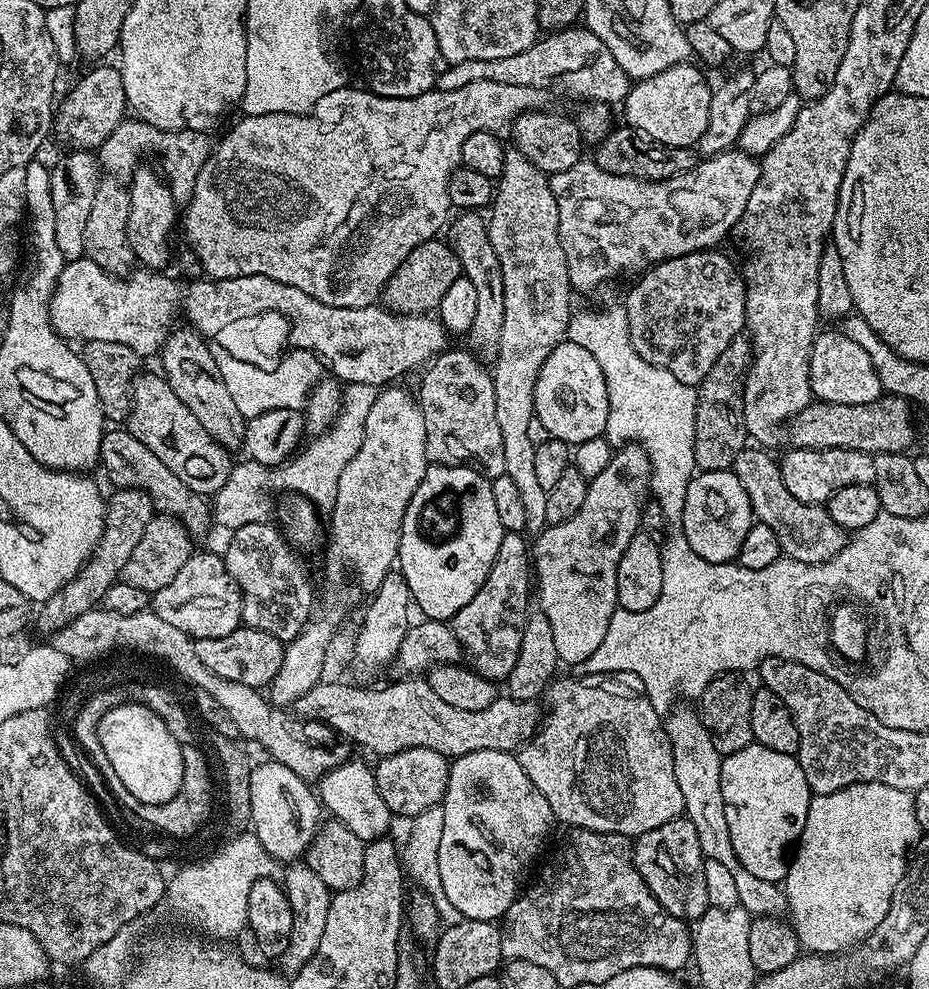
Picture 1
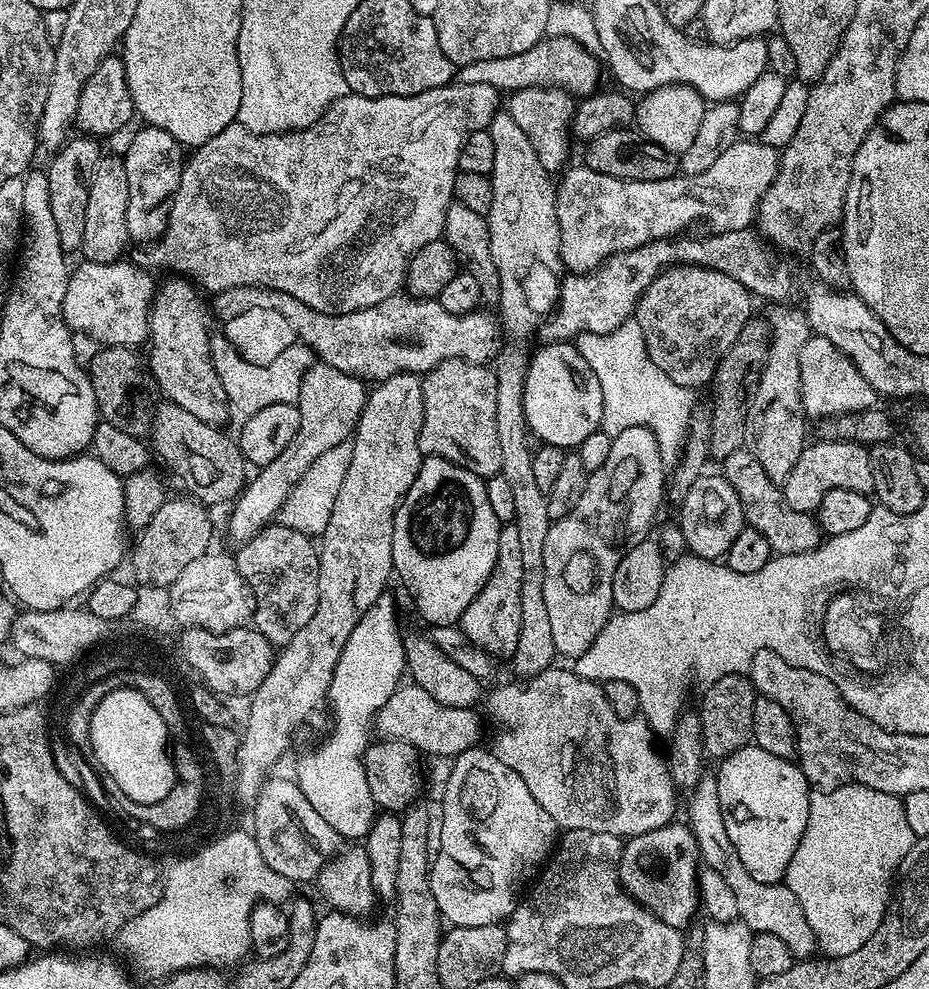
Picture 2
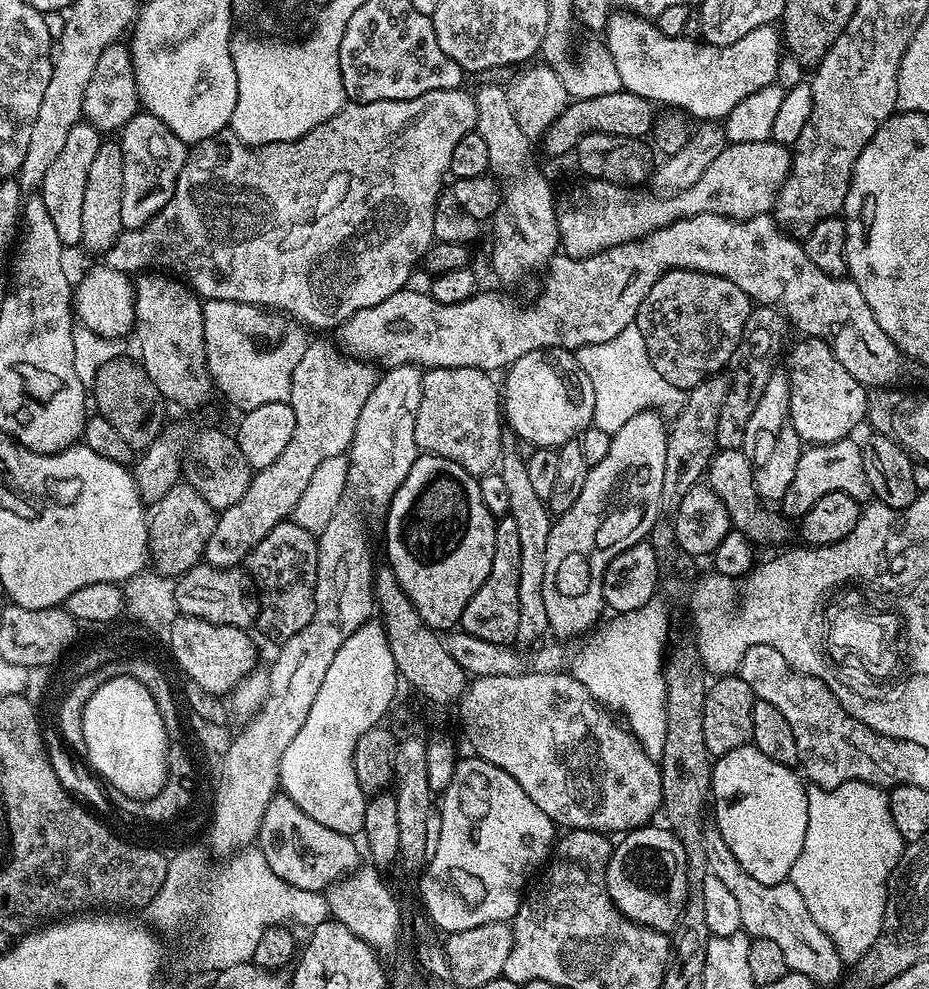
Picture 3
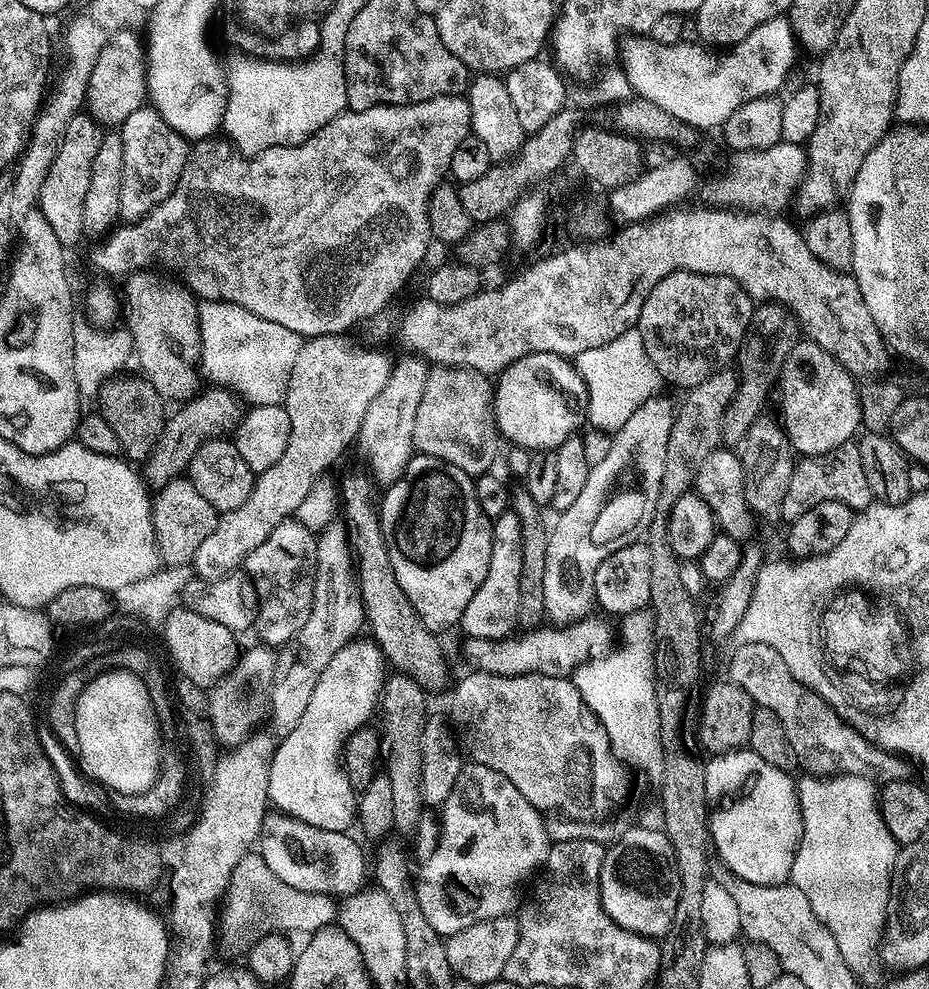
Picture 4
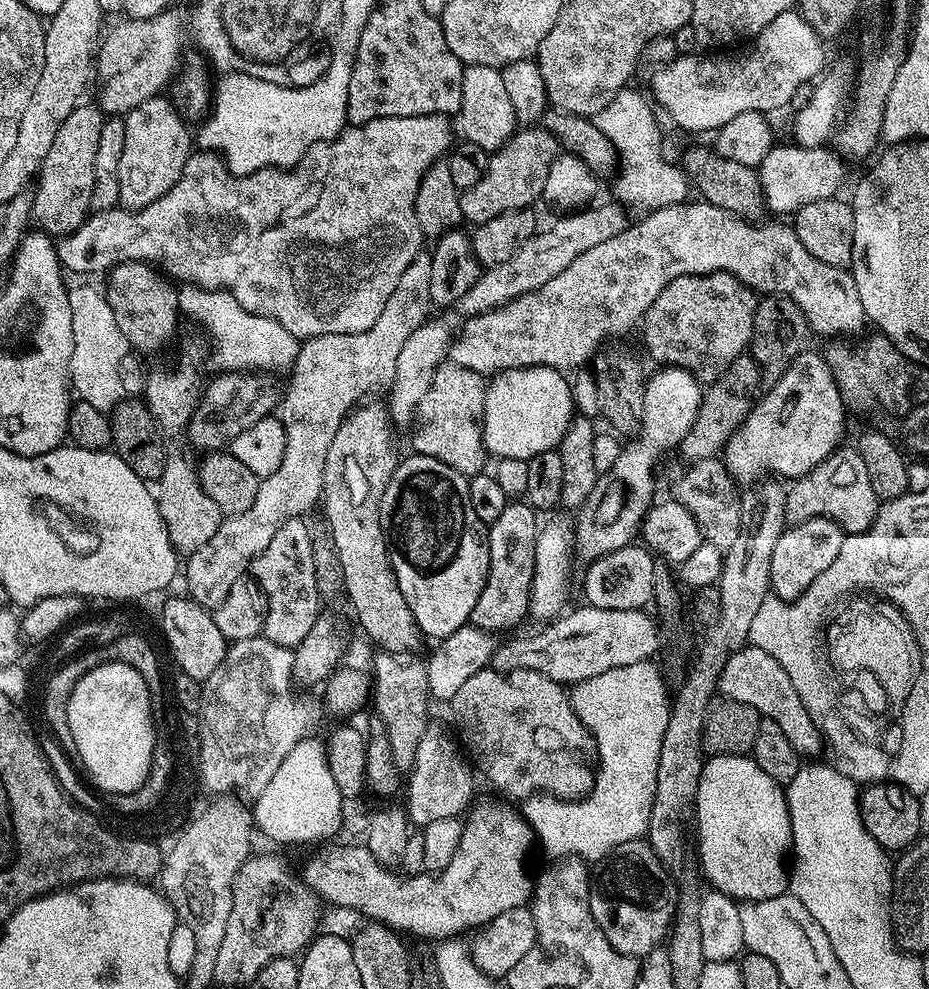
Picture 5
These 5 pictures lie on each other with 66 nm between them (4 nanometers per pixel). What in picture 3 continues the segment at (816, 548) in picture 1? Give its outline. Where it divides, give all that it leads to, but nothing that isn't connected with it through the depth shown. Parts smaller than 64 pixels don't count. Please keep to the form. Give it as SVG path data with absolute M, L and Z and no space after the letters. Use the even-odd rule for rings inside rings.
M725 448L717 451L708 463L706 484L724 504L731 520L731 527L735 531L742 533L757 545L789 543L789 521L779 511L771 512L768 509L771 507L756 495L756 487L752 484L752 467L741 449Z

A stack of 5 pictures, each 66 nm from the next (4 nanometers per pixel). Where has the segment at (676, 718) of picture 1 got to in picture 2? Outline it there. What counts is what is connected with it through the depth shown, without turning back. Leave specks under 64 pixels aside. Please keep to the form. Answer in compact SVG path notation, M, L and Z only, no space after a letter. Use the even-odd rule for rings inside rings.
M704 774L700 781L690 788L692 797L688 800L688 817L686 823L691 828L696 847L700 850L703 867L718 870L722 879L734 890L734 899L738 901L738 917L752 931L774 934L774 938L782 938L786 946L796 958L812 958L817 955L816 939L806 922L806 914L802 914L802 906L798 906L798 898L788 889L787 884L767 884L750 878L746 866L742 866L742 858L738 858L738 850L730 846L730 838L726 838L726 822L722 822L722 806L718 802L718 782L715 775Z

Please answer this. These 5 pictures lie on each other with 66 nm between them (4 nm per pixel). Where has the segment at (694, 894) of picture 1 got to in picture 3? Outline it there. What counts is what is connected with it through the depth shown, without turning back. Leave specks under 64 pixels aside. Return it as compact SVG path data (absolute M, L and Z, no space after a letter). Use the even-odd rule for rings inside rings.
M652 827L633 828L615 841L606 870L606 886L612 904L627 920L668 934L679 922L687 902L687 856L670 827Z

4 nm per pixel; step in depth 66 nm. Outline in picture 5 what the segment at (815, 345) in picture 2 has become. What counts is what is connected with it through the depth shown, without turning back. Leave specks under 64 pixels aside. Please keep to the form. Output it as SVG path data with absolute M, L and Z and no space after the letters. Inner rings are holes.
M812 351L800 352L788 363L783 374L767 389L768 393L753 403L748 417L725 442L724 469L737 485L755 485L769 474L776 478L804 476L841 443L846 397L836 385L823 355Z

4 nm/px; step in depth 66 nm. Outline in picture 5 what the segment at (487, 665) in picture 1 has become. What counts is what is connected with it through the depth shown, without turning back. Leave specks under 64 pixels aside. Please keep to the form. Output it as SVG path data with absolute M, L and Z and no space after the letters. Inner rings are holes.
M509 502L502 510L498 522L488 528L490 546L490 570L486 574L486 586L474 602L471 625L482 631L500 634L507 628L516 628L529 617L528 604L531 602L531 582L534 578L535 538L538 531L537 509L527 502Z

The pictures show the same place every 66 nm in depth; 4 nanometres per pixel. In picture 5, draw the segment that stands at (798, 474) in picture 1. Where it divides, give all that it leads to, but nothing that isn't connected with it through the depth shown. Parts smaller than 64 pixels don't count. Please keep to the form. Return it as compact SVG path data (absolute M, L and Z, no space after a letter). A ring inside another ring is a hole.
M837 447L818 466L811 468L804 476L795 477L786 491L784 518L789 525L801 524L810 518L825 516L840 525L845 533L865 532L876 520L881 498L874 494L870 474L866 474L866 462L862 462L855 447Z

